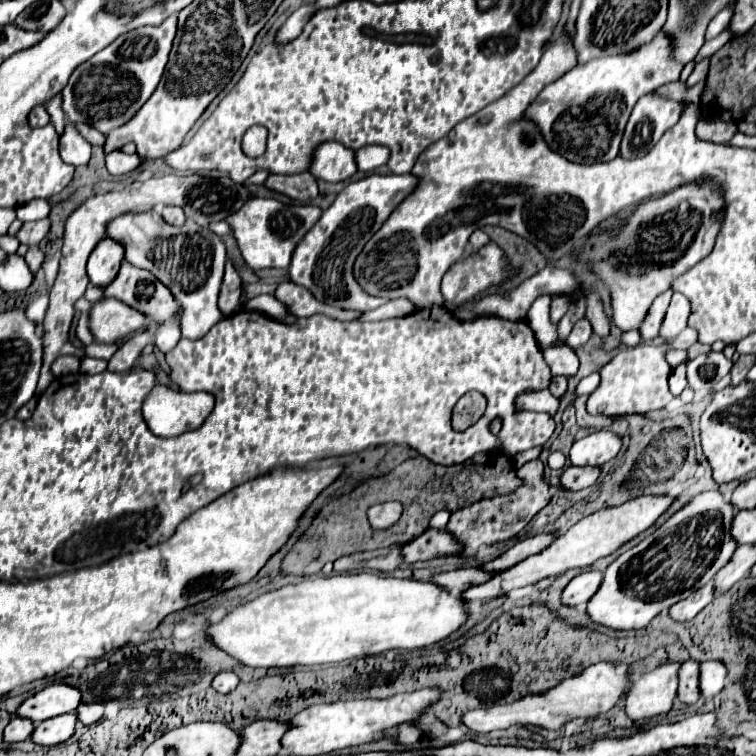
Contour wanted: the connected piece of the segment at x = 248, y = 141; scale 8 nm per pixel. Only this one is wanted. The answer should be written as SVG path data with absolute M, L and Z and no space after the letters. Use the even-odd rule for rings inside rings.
M253 125L247 129L243 137L243 151L247 157L261 157L265 153L265 139L267 139L267 129L261 125Z

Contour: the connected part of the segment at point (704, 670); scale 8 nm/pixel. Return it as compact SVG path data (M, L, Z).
M705 661L701 663L701 695L717 695L725 687L727 667L721 661Z

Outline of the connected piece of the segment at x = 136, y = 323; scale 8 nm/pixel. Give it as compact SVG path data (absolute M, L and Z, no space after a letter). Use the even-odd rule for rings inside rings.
M101 299L89 309L89 331L99 343L117 343L147 323L145 315L117 299Z

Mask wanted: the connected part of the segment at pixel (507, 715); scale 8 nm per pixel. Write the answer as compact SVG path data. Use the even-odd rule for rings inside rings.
M597 663L587 667L581 675L565 679L557 687L541 695L527 695L513 703L495 703L491 707L479 707L463 713L461 723L471 731L483 735L495 729L507 729L509 725L537 725L547 729L559 729L573 719L593 719L599 713L607 713L619 699L627 685L627 667L613 663Z

